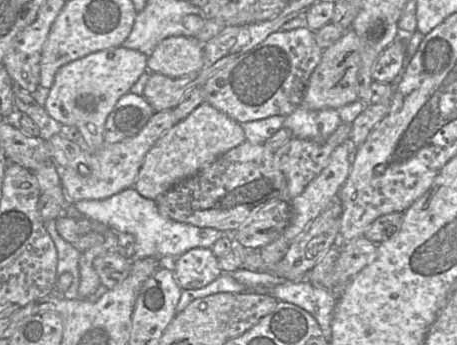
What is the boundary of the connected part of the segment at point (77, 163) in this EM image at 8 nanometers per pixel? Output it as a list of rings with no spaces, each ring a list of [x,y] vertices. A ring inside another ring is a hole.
[[[173,109],[154,112],[145,126],[134,136],[113,144],[104,144],[95,152],[81,146],[57,131],[44,133],[49,143],[51,159],[60,168],[60,178],[64,192],[72,203],[81,200],[103,200],[121,191],[134,187],[145,155],[157,140],[174,124]]]

